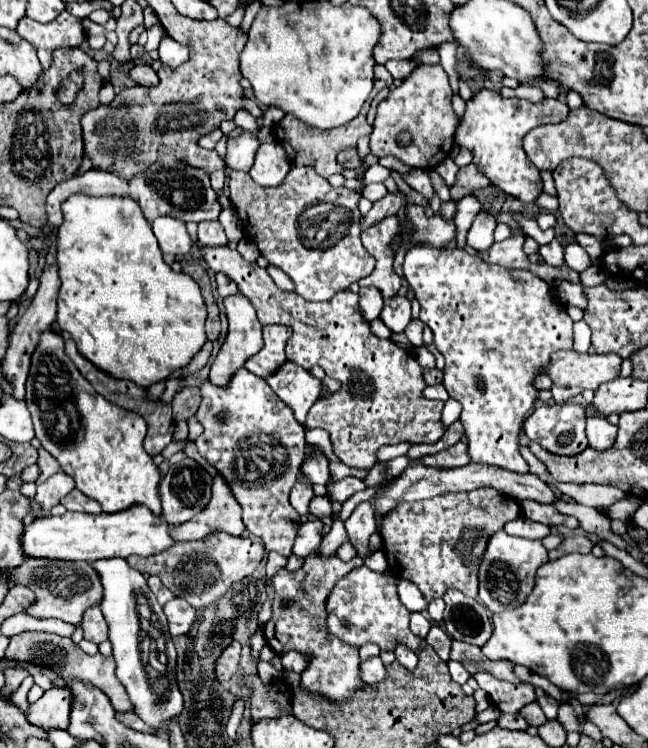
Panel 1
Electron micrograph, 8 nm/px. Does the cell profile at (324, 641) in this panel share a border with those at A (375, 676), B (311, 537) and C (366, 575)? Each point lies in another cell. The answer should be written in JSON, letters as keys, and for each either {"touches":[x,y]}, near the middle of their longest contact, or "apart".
{"A":{"touches":[362,675]},"B":{"touches":[309,554]},"C":{"touches":[326,611]}}

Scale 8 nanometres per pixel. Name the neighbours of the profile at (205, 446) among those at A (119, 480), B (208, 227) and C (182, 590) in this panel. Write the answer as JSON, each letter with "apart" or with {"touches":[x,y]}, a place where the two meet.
{"A":"apart","B":"apart","C":{"touches":[263,546]}}

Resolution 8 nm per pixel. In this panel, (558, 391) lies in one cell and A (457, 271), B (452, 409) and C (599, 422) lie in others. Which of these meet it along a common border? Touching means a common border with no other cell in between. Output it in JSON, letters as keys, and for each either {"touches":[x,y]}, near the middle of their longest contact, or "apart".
{"A":{"touches":[550,356]},"B":"apart","C":"apart"}

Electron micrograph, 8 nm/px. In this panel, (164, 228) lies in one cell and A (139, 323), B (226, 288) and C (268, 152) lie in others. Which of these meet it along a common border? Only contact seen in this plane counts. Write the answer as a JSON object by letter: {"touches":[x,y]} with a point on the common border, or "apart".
{"A":{"touches":[156,238]},"B":"apart","C":"apart"}

